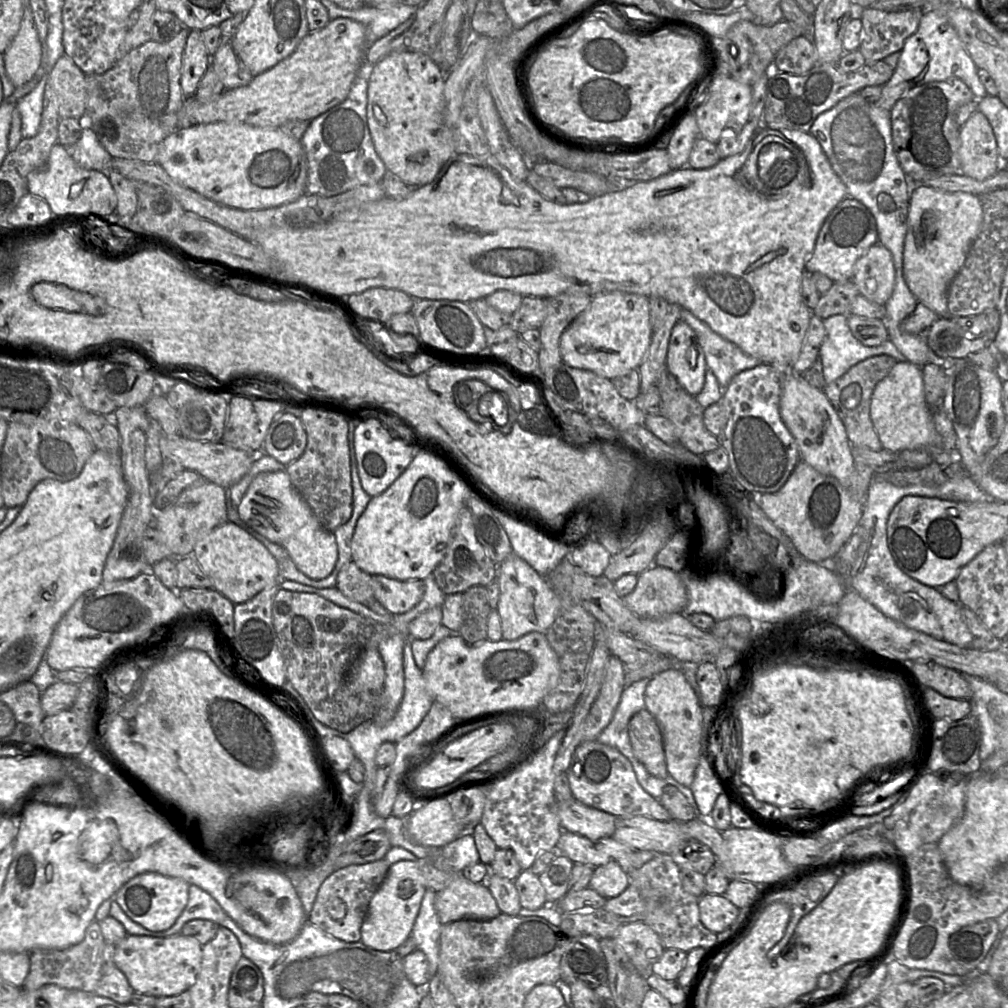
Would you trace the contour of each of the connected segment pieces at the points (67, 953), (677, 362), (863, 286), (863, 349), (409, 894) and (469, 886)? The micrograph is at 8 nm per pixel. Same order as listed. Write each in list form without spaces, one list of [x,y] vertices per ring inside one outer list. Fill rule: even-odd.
[[[94,920],[86,930],[84,939],[65,949],[38,949],[30,954],[30,971],[23,990],[34,991],[44,985],[54,984],[66,989],[94,992],[104,970],[103,949],[105,939],[100,924]]]
[[[682,320],[672,329],[666,368],[690,395],[696,396],[702,391],[708,368],[705,354],[694,330]]]
[[[882,244],[871,246],[855,263],[851,281],[859,295],[885,305],[893,293],[895,268],[891,252]]]
[[[836,314],[823,319],[825,337],[819,351],[826,385],[845,374],[855,364],[876,355],[889,355],[904,361],[905,357],[888,339],[878,346],[864,346],[852,334],[847,315]]]
[[[401,860],[389,867],[373,895],[361,927],[361,942],[377,951],[393,951],[411,935],[426,891],[421,862]]]
[[[445,871],[451,875],[448,886],[436,892],[435,909],[442,925],[462,920],[491,920],[501,911],[497,902],[485,883],[473,883],[466,879],[461,872]]]

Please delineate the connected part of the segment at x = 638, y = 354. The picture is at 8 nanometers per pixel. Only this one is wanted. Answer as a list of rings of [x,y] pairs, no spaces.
[[[611,291],[595,295],[588,307],[580,313],[560,336],[559,348],[563,363],[595,374],[614,379],[640,366],[652,338],[652,325],[648,297],[640,294]]]

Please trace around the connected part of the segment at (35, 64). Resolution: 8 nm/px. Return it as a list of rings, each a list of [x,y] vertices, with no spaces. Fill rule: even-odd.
[[[25,8],[19,31],[4,53],[4,65],[7,76],[15,88],[31,81],[41,70],[42,44],[39,40],[34,18],[31,14],[25,13]]]

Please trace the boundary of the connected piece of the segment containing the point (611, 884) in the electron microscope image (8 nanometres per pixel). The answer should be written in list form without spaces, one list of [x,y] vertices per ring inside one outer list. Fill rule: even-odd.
[[[609,862],[594,868],[589,887],[602,897],[609,899],[619,896],[629,884],[628,873],[617,863]]]

